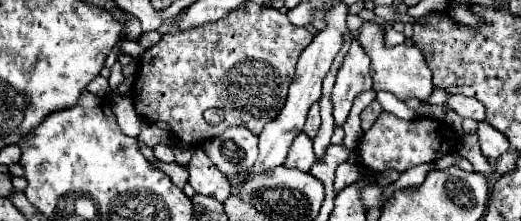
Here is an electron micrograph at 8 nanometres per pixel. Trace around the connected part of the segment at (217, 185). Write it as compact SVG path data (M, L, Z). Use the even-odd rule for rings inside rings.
M200 147L196 151L192 151L192 159L190 159L188 167L190 167L188 183L192 185L192 189L196 193L214 197L222 203L232 195L230 181L210 163L210 159L206 157L206 153Z

